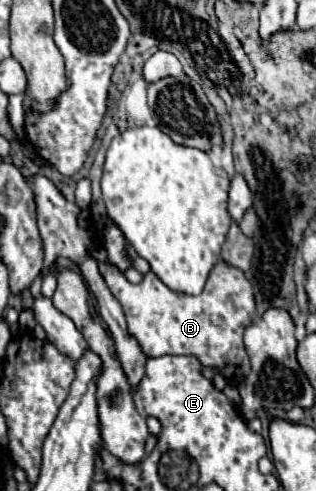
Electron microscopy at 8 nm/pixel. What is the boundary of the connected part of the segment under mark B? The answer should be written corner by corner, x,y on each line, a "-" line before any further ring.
99,261
99,271
109,291
123,307
129,333
137,337
147,357
195,355
199,357
201,365
217,367
229,385
237,385
243,381
247,369
251,369
243,345
243,333
245,327
249,327
257,317
257,313
251,283
239,269
219,261
209,273
203,293
197,297
171,291
151,271
139,285
131,285
125,279
123,271
119,271
113,263

